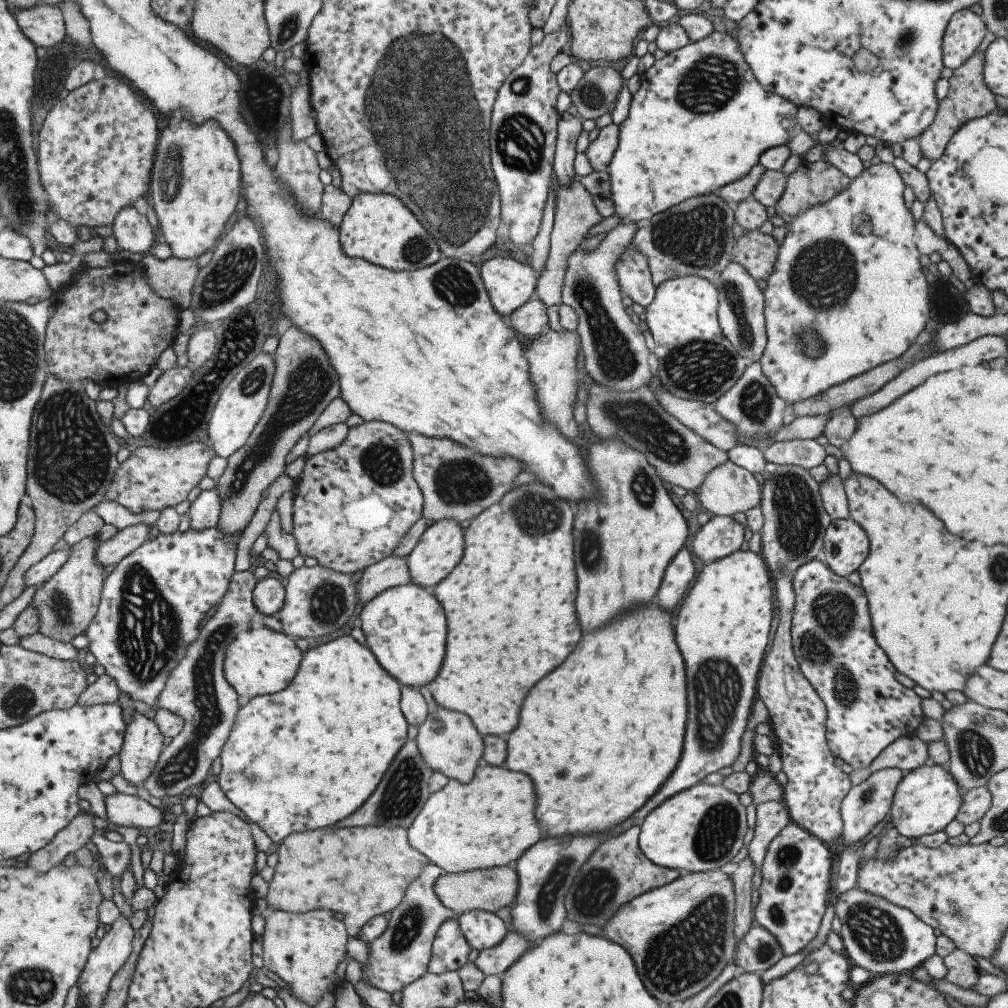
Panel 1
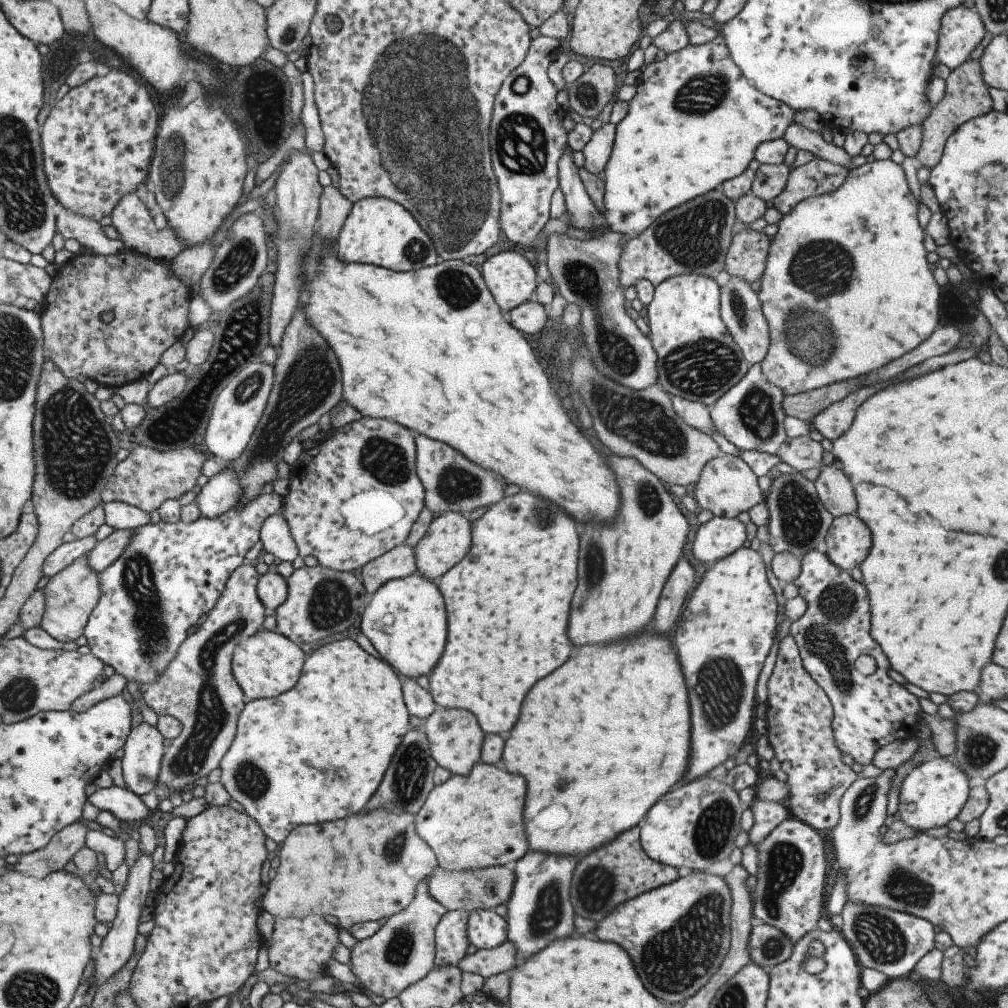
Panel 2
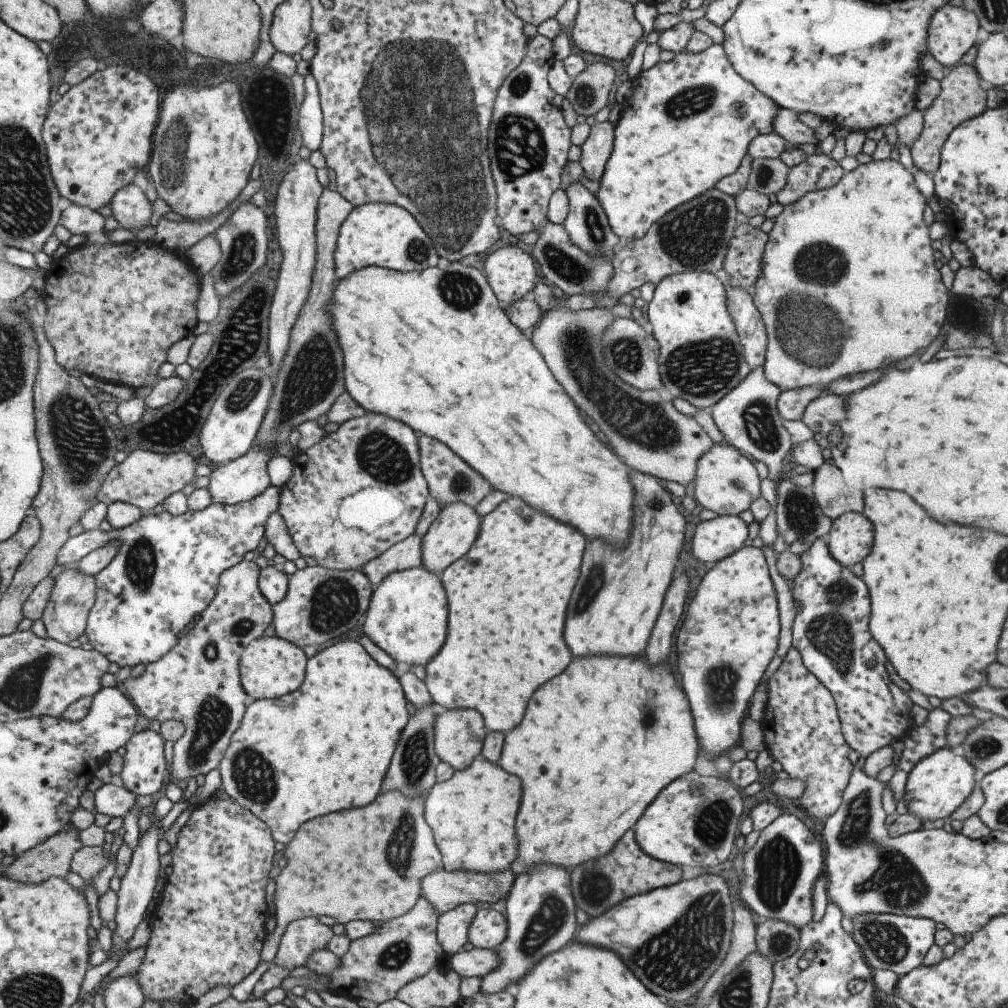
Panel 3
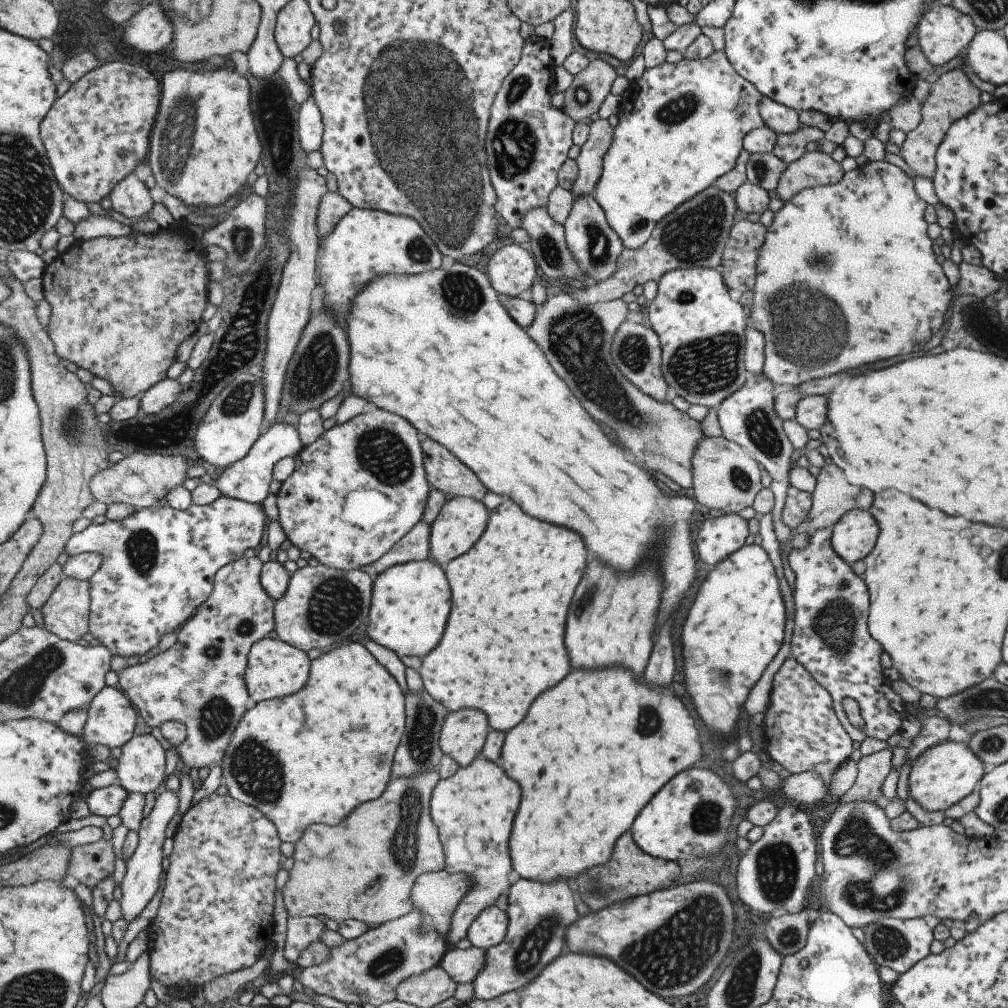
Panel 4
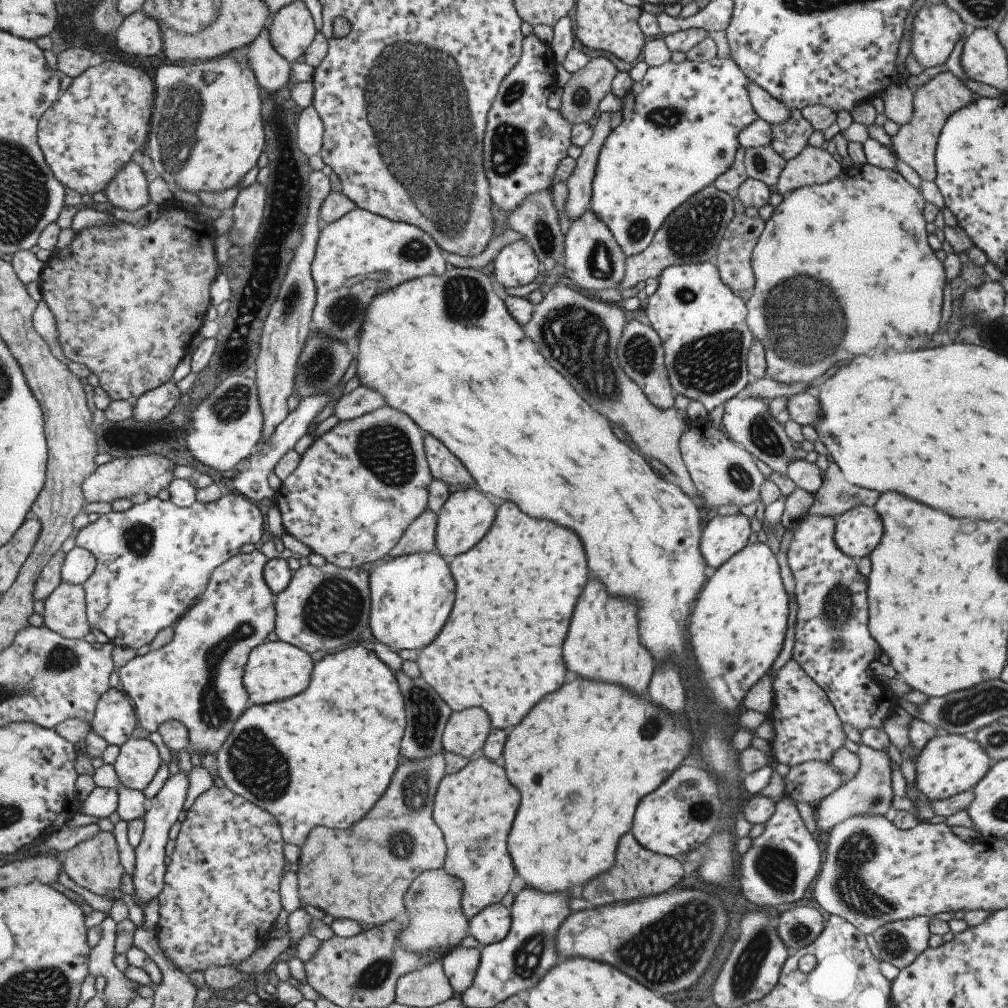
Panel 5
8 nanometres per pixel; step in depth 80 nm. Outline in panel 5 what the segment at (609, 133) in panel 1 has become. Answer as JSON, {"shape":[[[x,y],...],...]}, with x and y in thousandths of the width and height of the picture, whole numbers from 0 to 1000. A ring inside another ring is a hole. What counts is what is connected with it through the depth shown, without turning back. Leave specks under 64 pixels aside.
{"shape":[[[595,112],[587,127],[585,138],[575,147],[575,154],[571,157],[568,171],[560,181],[563,188],[561,210],[565,220],[574,216],[583,205],[587,191],[591,159],[595,145],[605,132],[604,113]]]}

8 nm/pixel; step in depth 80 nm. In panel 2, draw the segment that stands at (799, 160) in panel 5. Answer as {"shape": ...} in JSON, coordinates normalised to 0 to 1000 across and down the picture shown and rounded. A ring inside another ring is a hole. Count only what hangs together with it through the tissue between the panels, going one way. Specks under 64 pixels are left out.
{"shape":[[[805,156],[799,163],[784,168],[779,187],[766,198],[767,204],[776,214],[780,213],[796,198],[831,188],[841,171],[838,166]]]}

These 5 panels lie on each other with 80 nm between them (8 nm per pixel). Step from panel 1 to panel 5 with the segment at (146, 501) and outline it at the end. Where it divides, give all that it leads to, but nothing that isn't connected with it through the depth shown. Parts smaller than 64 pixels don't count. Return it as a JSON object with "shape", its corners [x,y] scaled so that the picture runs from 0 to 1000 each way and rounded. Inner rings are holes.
{"shape":[[[148,449],[131,453],[115,454],[96,464],[81,476],[80,486],[86,499],[108,499],[116,495],[126,495],[131,501],[139,501],[155,493],[173,474],[173,458],[162,451]]]}

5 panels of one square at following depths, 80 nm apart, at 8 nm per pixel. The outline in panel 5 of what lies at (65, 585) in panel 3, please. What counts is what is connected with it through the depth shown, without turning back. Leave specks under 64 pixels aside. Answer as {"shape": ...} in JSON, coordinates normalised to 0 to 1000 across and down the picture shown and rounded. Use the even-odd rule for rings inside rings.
{"shape":[[[60,577],[42,598],[42,619],[56,630],[76,635],[88,627],[81,580]]]}

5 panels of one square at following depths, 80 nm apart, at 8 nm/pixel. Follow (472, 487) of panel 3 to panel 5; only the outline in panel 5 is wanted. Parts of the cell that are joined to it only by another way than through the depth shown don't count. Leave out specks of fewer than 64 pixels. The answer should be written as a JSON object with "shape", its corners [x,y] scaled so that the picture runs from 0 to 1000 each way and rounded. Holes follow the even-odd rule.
{"shape":[[[422,433],[420,442],[421,453],[430,475],[440,478],[443,482],[469,482],[468,472],[436,437]]]}

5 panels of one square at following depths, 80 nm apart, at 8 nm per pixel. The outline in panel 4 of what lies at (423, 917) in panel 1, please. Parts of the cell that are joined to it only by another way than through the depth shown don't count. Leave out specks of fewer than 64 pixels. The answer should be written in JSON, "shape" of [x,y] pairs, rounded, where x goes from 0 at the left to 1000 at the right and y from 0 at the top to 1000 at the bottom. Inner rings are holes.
{"shape":[[[410,900],[404,907],[364,922],[359,928],[348,933],[341,933],[334,940],[326,941],[327,949],[314,958],[298,961],[293,972],[310,982],[312,986],[322,986],[338,994],[359,997],[361,994],[376,998],[381,994],[393,990],[394,977],[403,970],[418,966],[430,960],[438,951],[443,938],[438,929],[432,922],[421,924],[417,917],[419,907],[415,901]]]}

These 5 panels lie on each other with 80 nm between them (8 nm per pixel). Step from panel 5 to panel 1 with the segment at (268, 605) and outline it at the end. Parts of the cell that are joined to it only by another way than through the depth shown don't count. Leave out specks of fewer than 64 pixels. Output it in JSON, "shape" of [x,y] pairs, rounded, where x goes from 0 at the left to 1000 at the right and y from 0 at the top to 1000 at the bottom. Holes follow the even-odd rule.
{"shape":[[[246,566],[233,567],[229,570],[223,589],[211,603],[211,611],[198,622],[196,632],[187,640],[188,643],[184,645],[178,659],[167,669],[164,681],[153,697],[154,702],[165,702],[177,708],[183,717],[176,730],[173,730],[168,738],[161,742],[149,769],[139,778],[137,785],[142,789],[142,792],[152,791],[162,794],[162,790],[165,790],[168,794],[180,793],[180,786],[184,782],[201,776],[209,762],[209,756],[217,750],[238,701],[237,697],[239,697],[235,688],[227,681],[220,667],[222,645],[237,628],[249,624],[249,611],[254,608],[254,603],[250,598],[250,585],[253,578],[253,573]]]}

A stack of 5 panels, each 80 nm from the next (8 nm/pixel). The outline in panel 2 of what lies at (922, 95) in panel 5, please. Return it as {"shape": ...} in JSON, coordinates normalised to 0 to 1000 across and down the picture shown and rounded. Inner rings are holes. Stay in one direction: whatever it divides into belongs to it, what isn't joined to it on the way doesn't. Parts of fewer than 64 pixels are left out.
{"shape":[[[959,59],[946,67],[938,80],[938,92],[919,115],[914,123],[913,146],[907,159],[916,165],[924,167],[934,157],[937,141],[940,135],[958,119],[979,113],[983,110],[983,97],[979,92],[980,85],[975,81],[972,63],[969,59]]]}

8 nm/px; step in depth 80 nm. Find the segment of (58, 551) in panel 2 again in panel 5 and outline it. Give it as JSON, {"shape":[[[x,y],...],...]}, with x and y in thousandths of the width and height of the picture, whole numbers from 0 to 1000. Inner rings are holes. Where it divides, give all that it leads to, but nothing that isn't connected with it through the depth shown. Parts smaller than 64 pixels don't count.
{"shape":[[[233,488],[218,492],[215,496],[208,499],[191,497],[191,500],[188,500],[187,503],[177,503],[168,496],[160,497],[156,493],[152,493],[139,501],[130,501],[125,507],[113,508],[110,506],[107,509],[101,510],[94,518],[88,519],[83,524],[75,527],[75,531],[73,532],[73,542],[87,546],[95,554],[95,561],[93,562],[90,571],[81,579],[87,620],[89,623],[92,623],[92,625],[98,625],[100,629],[106,631],[107,642],[119,641],[120,643],[132,643],[132,645],[134,645],[135,643],[144,641],[144,639],[148,639],[160,623],[164,623],[164,621],[168,621],[170,617],[178,615],[178,613],[186,607],[189,599],[200,590],[206,573],[214,562],[221,560],[221,558],[237,549],[237,544],[239,544],[241,540],[254,541],[256,538],[259,538],[261,535],[260,526],[261,516],[259,515],[255,501],[252,502],[247,495],[245,496]]]}

